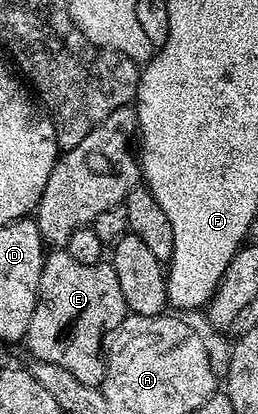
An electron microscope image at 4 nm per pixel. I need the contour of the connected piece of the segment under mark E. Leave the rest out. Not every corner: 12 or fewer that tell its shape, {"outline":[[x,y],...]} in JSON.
{"outline":[[43,258],[25,346],[99,387],[126,316],[112,265]]}

